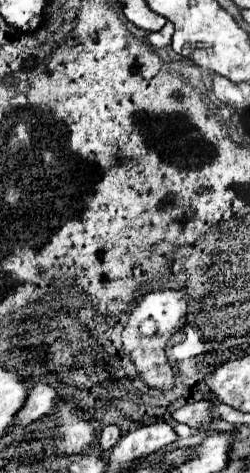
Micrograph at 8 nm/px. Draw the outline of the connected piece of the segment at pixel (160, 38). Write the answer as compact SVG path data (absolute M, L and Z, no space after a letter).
M170 21L156 33L148 33L148 41L154 47L168 47L170 45L170 37L174 33L174 25L170 25Z

